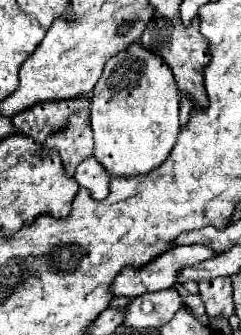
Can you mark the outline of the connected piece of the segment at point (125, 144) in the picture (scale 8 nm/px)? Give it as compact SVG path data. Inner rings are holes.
M133 43L127 51L107 61L93 89L91 129L95 159L111 177L145 175L161 167L179 135L179 91L173 73L155 53Z

